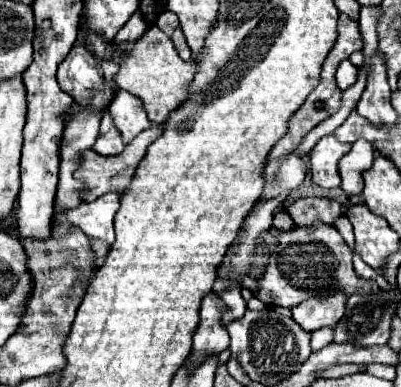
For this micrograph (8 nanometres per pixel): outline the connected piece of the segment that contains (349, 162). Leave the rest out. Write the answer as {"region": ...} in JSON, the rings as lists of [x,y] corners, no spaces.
{"region":[[[357,140],[347,156],[341,158],[339,162],[339,174],[341,174],[341,188],[353,196],[363,192],[363,178],[361,172],[367,170],[375,160],[375,150],[369,142]]]}

